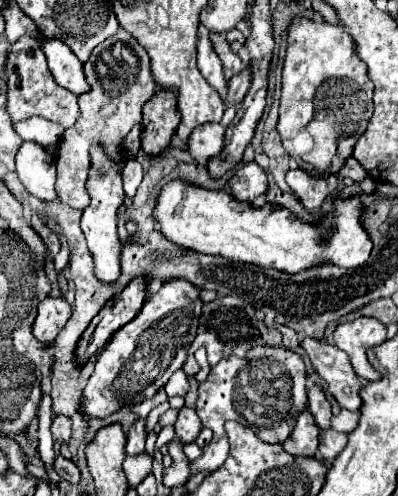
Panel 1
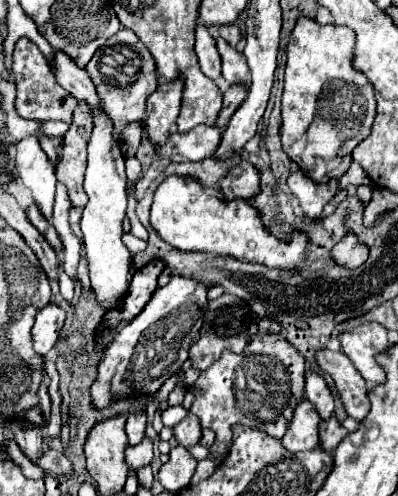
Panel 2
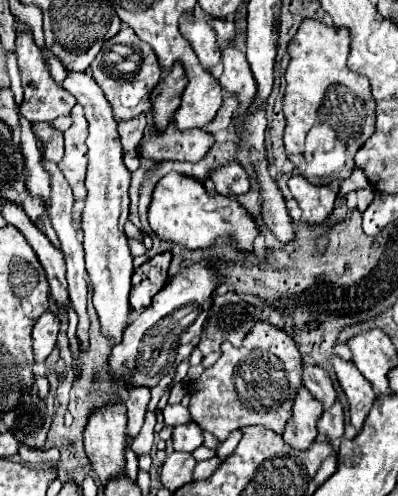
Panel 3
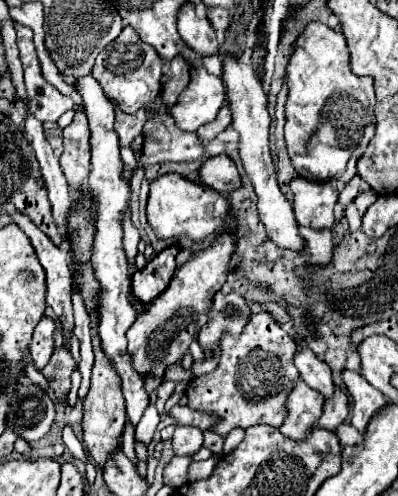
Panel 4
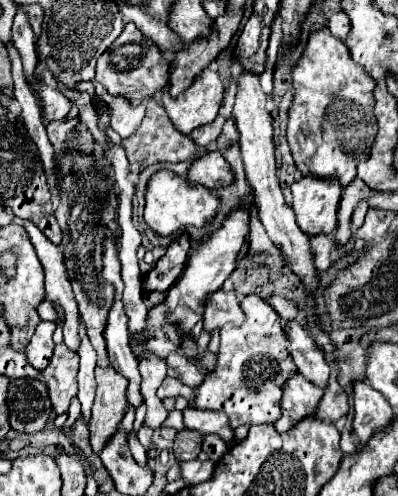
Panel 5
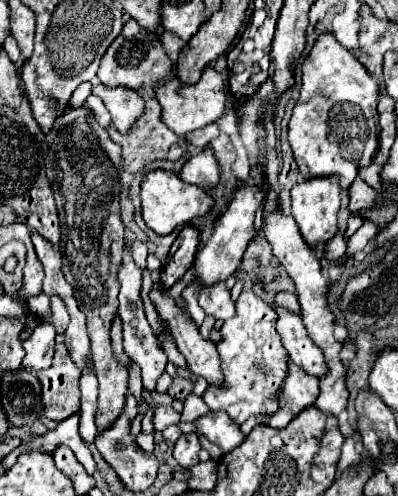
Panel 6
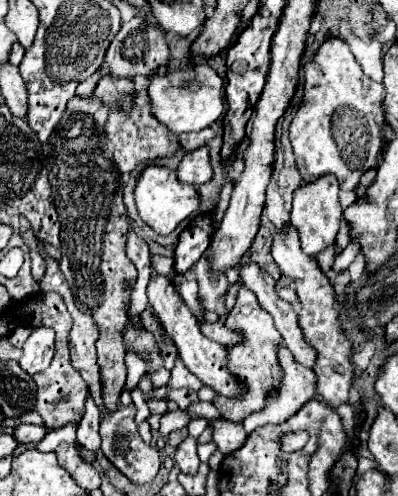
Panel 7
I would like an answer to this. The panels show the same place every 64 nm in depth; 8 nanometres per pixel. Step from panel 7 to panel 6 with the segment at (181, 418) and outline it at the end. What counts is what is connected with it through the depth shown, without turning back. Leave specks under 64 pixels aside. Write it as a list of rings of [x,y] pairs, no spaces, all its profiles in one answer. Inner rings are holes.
[[[156,406],[154,408],[152,424],[154,424],[156,432],[162,432],[170,424],[178,424],[178,420],[180,420],[180,414],[172,406]]]

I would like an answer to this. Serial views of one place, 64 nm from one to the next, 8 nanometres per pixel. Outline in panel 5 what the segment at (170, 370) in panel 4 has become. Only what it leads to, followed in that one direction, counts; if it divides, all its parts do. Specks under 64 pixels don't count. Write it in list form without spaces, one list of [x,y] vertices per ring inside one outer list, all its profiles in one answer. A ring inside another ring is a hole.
[[[180,351],[170,354],[167,358],[167,364],[170,368],[178,371],[182,383],[191,388],[199,386],[205,378],[205,375],[201,374],[197,367]]]

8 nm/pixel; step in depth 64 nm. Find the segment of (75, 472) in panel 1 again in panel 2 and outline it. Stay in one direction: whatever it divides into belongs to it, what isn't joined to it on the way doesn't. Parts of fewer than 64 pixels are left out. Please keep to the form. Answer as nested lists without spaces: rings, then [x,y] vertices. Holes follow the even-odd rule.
[[[48,450],[44,452],[44,456],[40,460],[36,460],[36,464],[56,476],[72,476],[72,464],[70,460],[58,452],[58,450]]]

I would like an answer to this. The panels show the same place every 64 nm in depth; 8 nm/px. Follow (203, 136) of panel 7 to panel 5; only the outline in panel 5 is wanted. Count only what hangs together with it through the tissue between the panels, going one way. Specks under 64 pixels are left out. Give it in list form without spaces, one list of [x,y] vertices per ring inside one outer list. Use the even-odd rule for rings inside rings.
[[[218,116],[212,124],[206,124],[204,128],[196,128],[196,132],[192,132],[192,138],[198,140],[198,146],[206,146],[206,144],[214,142],[220,136],[224,122],[226,122],[226,118]]]

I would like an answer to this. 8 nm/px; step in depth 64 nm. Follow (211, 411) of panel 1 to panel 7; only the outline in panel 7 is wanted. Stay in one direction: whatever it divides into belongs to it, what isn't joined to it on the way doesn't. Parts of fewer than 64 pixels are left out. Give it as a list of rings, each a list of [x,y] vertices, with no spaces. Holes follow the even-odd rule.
[[[246,286],[240,288],[238,300],[236,300],[234,308],[230,310],[224,324],[232,332],[242,334],[242,340],[228,348],[228,372],[238,380],[238,384],[244,388],[244,392],[240,396],[230,396],[230,398],[216,394],[212,404],[220,410],[222,416],[228,416],[228,420],[242,422],[252,412],[260,412],[264,408],[268,394],[280,384],[280,380],[284,376],[282,366],[278,362],[278,348],[282,344],[282,336],[274,328],[272,316],[260,306],[260,302],[256,300],[256,294],[252,290],[248,290]]]

